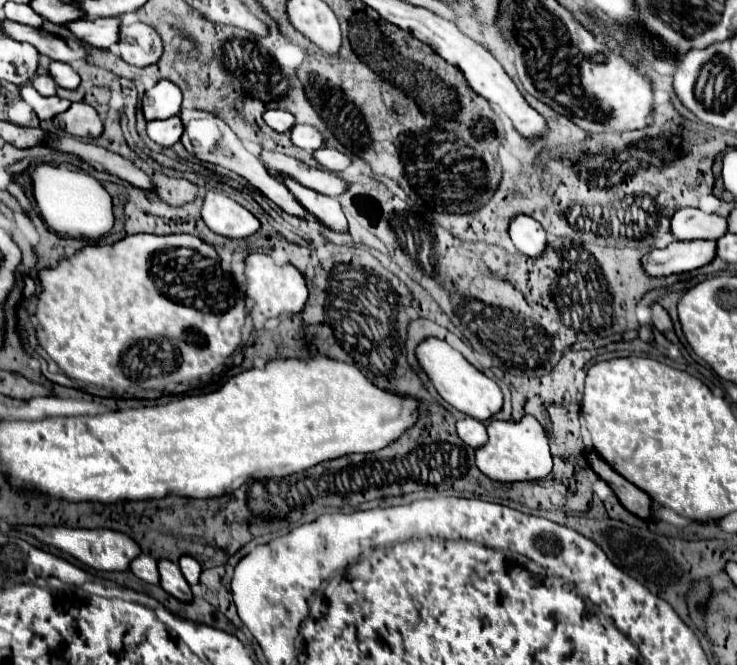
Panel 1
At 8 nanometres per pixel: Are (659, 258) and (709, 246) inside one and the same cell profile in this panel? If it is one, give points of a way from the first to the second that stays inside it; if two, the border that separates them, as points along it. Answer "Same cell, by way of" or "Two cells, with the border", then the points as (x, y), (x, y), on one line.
Same cell, by way of (684, 252)

